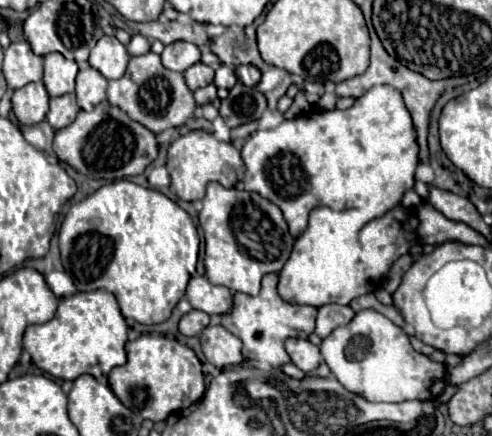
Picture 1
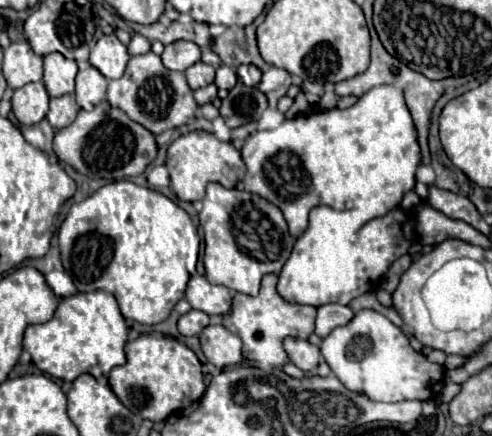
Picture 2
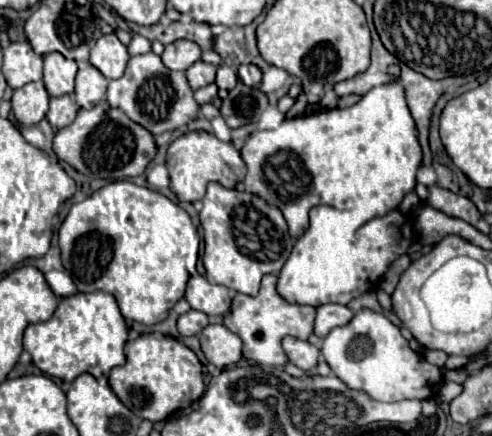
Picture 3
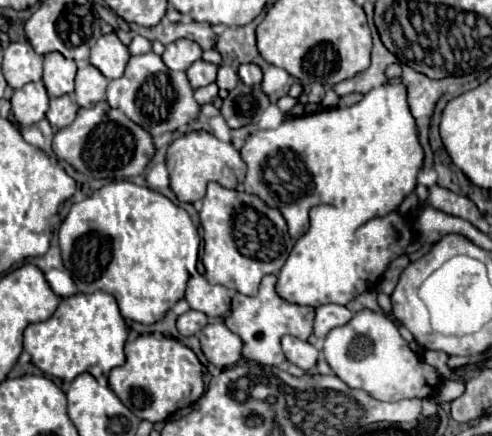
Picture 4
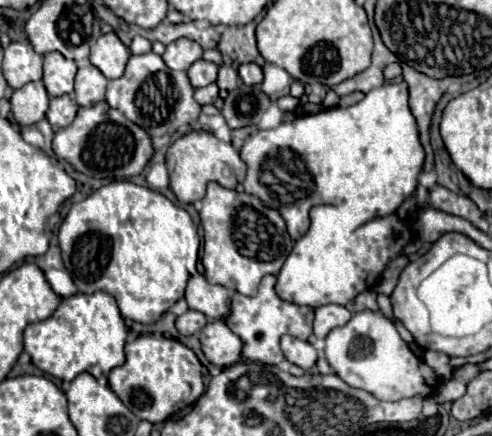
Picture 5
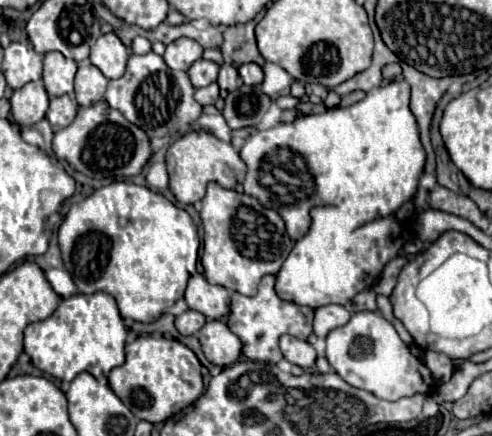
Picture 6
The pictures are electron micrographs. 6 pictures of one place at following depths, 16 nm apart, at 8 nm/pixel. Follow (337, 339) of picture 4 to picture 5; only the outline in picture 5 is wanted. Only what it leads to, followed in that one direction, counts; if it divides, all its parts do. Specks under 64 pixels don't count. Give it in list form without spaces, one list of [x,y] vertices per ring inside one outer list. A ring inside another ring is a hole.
[[[356,312],[348,324],[334,328],[326,336],[324,344],[324,356],[334,374],[340,376],[348,386],[362,388],[378,400],[394,402],[414,396],[426,398],[436,394],[440,386],[438,374],[408,348],[392,320],[388,320],[382,312]]]

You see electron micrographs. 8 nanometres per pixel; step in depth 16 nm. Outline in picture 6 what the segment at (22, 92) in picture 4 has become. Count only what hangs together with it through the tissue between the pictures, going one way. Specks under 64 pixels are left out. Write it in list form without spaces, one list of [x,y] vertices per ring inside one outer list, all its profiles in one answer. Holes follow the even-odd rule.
[[[42,80],[28,82],[26,86],[14,90],[10,104],[12,116],[20,126],[34,126],[40,122],[48,110],[48,94]]]

